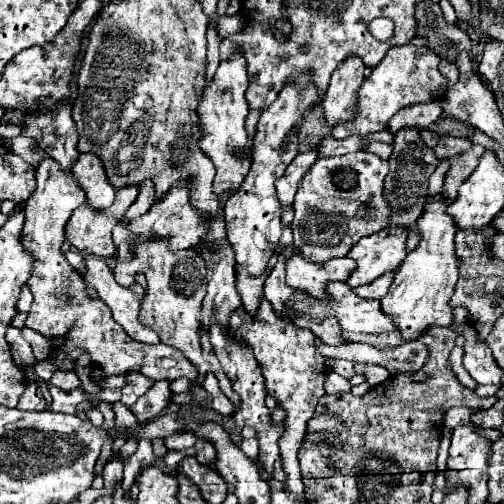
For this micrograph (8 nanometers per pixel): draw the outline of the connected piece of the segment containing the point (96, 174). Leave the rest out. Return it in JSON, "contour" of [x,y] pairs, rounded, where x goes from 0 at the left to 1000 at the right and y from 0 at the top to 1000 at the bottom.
{"contour":[[[181,304],[157,308],[153,327],[145,327],[141,343],[153,367],[169,379],[173,407],[185,419],[204,419],[224,403],[228,375],[216,367],[216,359],[208,359],[208,339],[200,335],[200,319],[192,319],[192,312]]]}

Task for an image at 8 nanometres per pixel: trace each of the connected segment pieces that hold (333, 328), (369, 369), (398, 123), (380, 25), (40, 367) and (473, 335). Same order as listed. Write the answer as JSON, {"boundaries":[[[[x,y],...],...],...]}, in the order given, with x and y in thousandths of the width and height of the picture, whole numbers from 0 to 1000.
{"boundaries":[[[[585,629],[581,641],[589,641],[593,649],[605,649],[605,653],[617,653],[621,665],[633,669],[649,685],[677,685],[677,681],[685,681],[681,669],[677,669],[677,649],[657,629],[649,629],[645,637],[621,637],[613,629]]],[[[724,724],[720,728],[720,744],[728,748],[728,756],[736,764],[756,764],[760,756],[768,756],[776,748],[772,740],[764,740],[764,732],[752,732],[748,724]]],[[[871,198],[853,204],[835,204],[806,212],[790,220],[774,238],[768,256],[778,264],[788,264],[800,252],[827,252],[829,256],[849,256],[851,248],[867,238],[879,224]]],[[[756,34],[756,38],[744,38],[732,46],[732,65],[748,77],[748,81],[768,81],[780,73],[780,50],[772,38]]],[[[73,716],[65,732],[69,732],[69,740],[73,740],[85,756],[97,756],[97,752],[101,752],[101,744],[113,736],[109,720],[101,720],[101,716]]],[[[938,645],[923,653],[919,669],[923,669],[919,728],[931,736],[931,744],[954,764],[994,764],[998,736],[986,724],[986,716],[978,716],[970,688],[946,677],[946,657],[938,653]]]]}

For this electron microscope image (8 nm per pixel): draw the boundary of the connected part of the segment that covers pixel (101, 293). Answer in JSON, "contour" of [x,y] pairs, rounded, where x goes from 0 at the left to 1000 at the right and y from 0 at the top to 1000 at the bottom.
{"contour":[[[169,510],[165,554],[181,573],[188,573],[192,593],[200,593],[220,613],[224,633],[248,653],[260,673],[280,681],[312,681],[312,661],[304,661],[304,653],[288,653],[276,641],[284,589],[284,569],[276,562],[264,562],[260,569],[240,569],[228,558],[216,526],[192,510]]]}

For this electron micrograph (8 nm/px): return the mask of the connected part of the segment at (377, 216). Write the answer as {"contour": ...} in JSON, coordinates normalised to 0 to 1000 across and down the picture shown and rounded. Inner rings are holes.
{"contour":[[[688,304],[677,312],[629,315],[597,367],[581,403],[581,478],[609,518],[653,518],[685,510],[704,478],[748,462],[772,442],[772,411],[756,391],[772,323],[740,304]]]}

